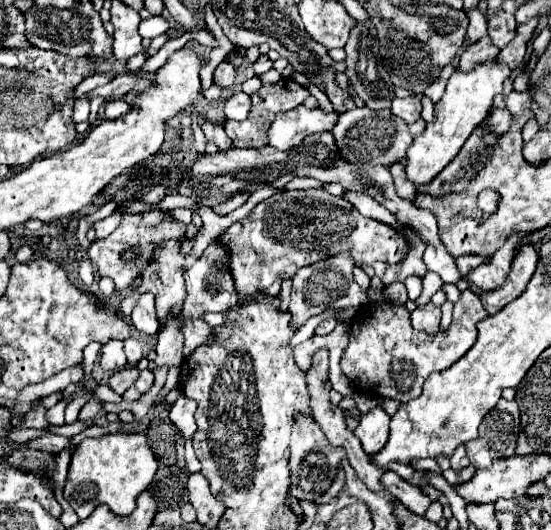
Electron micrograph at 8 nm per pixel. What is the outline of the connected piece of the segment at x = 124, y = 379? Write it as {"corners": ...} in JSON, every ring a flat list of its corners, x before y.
{"corners":[[129,366,129,368,121,368,117,372,113,372,107,380,107,386,115,392,115,394,123,394,133,382,135,378,139,376,139,370,135,366]]}

